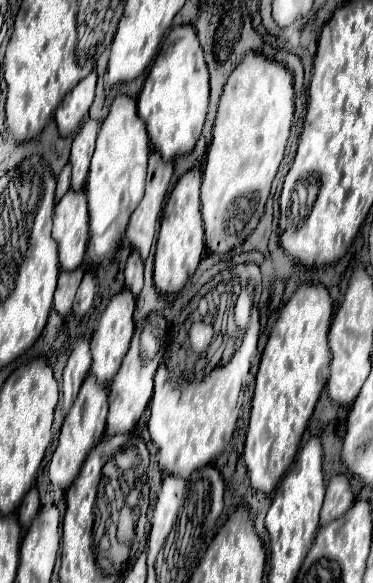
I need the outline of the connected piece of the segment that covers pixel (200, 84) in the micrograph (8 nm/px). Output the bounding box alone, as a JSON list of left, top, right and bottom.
[138,24,208,160]

